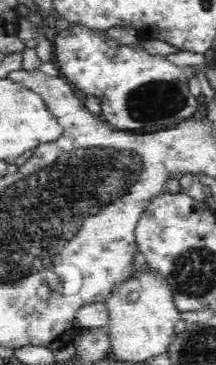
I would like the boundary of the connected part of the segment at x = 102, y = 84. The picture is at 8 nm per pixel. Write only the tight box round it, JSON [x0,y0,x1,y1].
[52,24,199,134]

